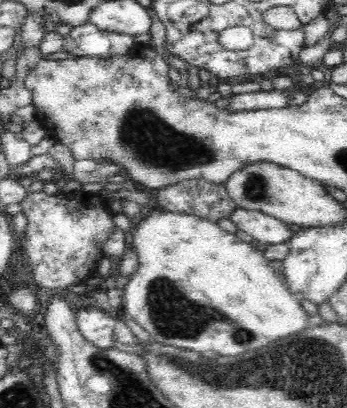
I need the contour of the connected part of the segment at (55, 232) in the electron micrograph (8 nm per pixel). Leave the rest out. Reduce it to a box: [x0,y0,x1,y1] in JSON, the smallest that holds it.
[20,191,115,290]

